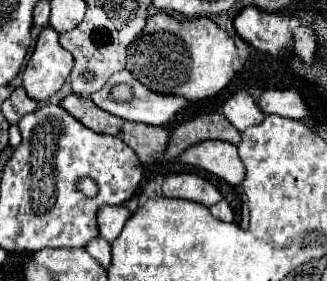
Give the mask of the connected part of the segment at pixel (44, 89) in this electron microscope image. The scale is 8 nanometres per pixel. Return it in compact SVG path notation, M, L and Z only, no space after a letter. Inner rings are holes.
M44 27L30 61L22 71L24 89L30 99L48 101L60 91L72 71L72 55L58 43L58 33Z

